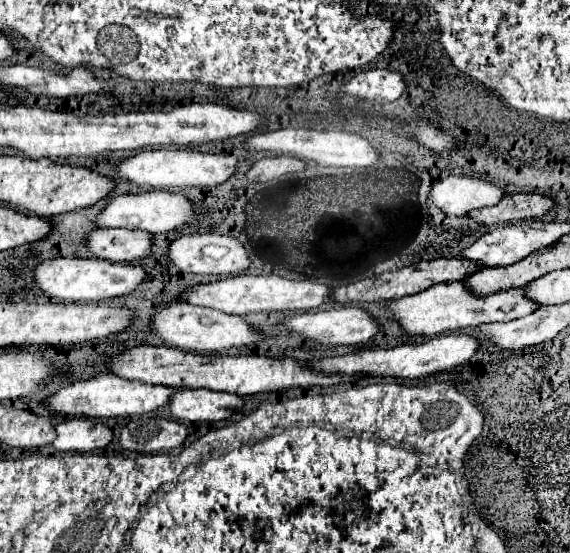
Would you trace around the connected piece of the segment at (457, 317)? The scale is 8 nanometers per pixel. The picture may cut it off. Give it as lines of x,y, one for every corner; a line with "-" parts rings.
460,281
436,283
434,287
428,287
422,293
384,301
384,305
392,313
392,317
400,323
400,327
404,329
406,335
440,335
446,331
478,327
482,323
512,321
512,319
524,317
532,309
536,309
534,303
528,303
528,299
524,299
524,289
500,291
496,295
488,295
488,297
480,299
480,297
474,297

